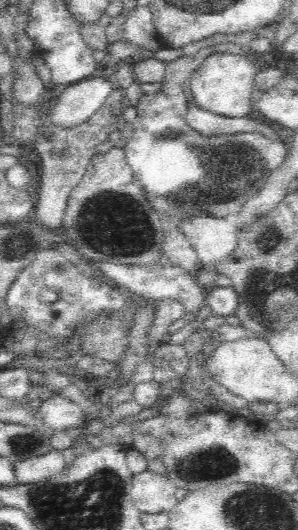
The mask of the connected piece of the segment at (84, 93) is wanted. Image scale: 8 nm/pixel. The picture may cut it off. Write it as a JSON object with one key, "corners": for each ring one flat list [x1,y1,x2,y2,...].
{"corners":[[95,74,69,84,61,95,48,103,46,115,57,127,79,125,101,109,111,91,113,84]]}

